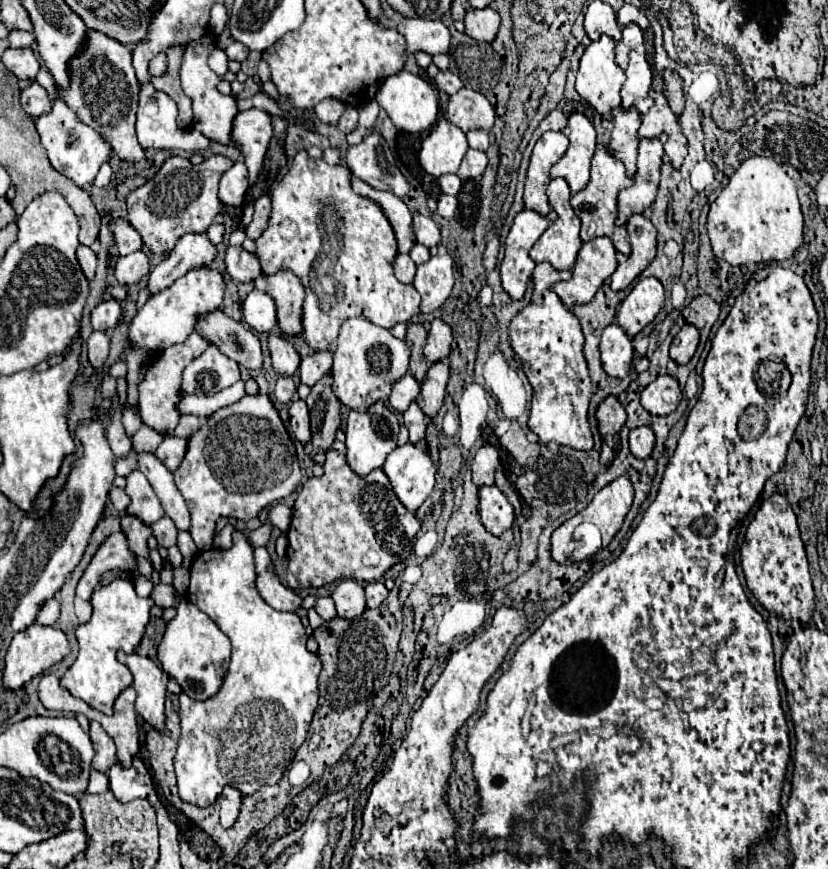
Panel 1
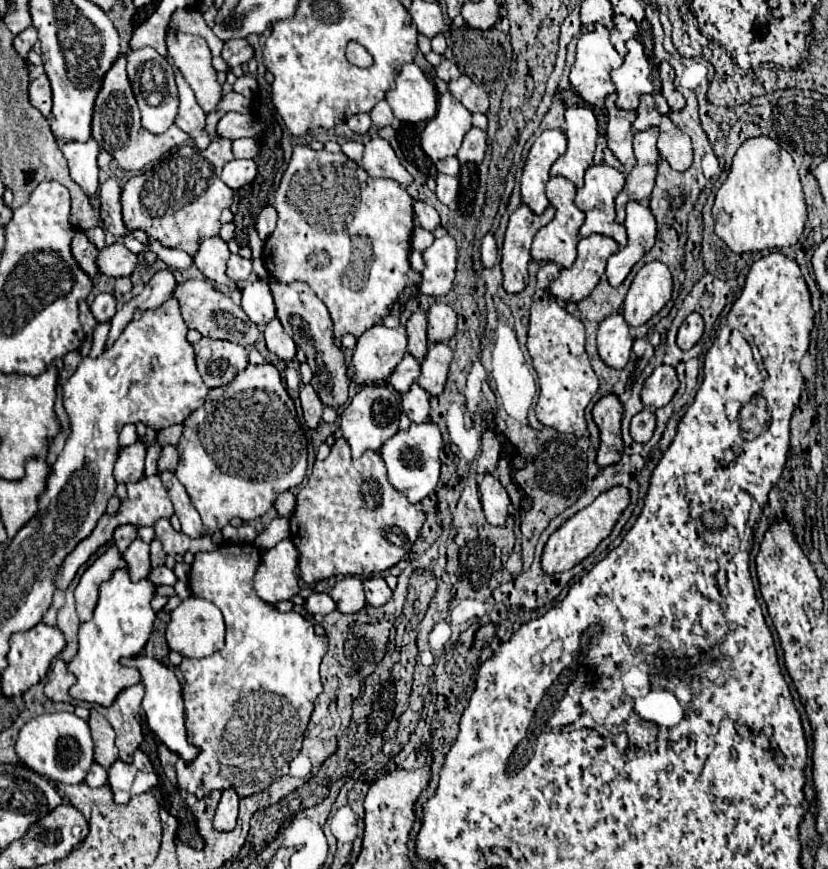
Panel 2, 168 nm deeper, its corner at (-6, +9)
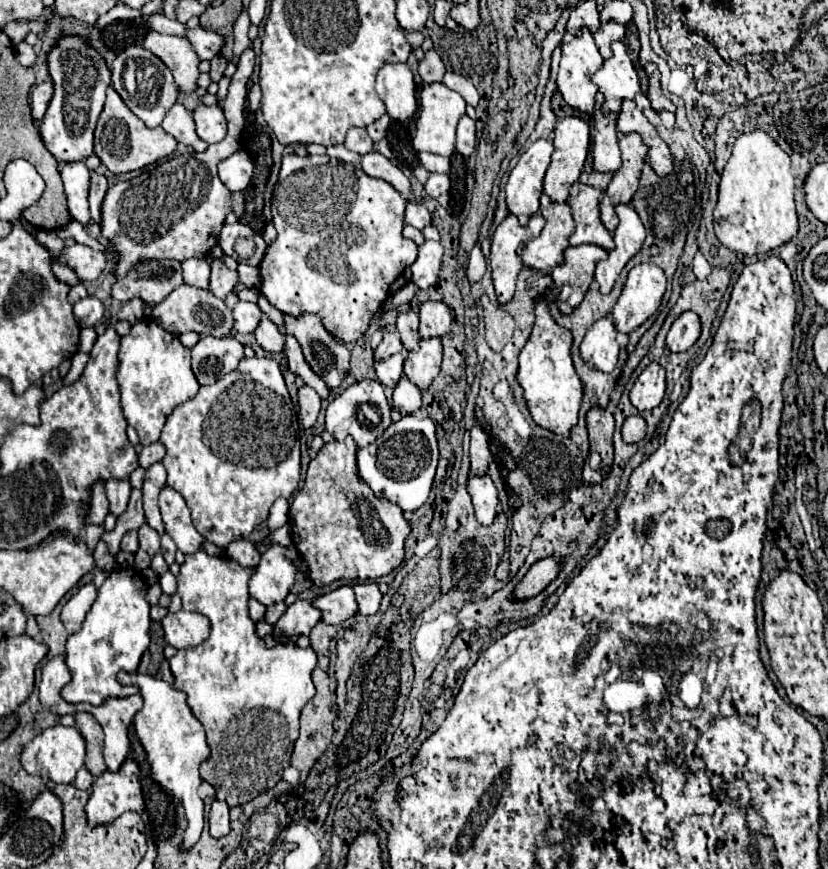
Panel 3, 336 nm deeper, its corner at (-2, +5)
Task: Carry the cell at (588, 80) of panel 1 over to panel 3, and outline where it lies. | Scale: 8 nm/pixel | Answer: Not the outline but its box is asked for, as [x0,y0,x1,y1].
[557,27,603,113]

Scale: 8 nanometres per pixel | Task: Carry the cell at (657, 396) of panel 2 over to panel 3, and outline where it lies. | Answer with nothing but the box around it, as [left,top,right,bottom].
[629,363,665,411]

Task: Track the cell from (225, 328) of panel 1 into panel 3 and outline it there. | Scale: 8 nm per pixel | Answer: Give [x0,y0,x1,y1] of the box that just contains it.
[151,285,233,337]

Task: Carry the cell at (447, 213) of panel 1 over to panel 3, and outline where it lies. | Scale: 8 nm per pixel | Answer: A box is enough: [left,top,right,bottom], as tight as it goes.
[425,173,449,199]

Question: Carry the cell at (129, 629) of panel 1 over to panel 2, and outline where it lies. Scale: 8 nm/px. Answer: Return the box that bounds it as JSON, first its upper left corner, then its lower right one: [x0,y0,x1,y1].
[69,569,155,707]

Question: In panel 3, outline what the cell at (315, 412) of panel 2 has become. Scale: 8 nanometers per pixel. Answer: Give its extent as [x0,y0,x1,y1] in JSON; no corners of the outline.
[299,385,321,429]

